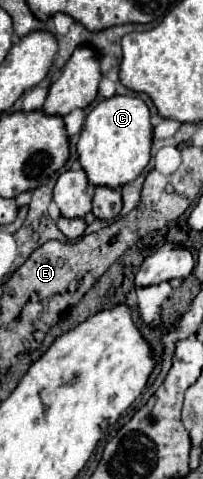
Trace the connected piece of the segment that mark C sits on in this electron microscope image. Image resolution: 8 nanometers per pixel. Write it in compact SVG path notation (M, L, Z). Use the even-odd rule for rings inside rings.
M111 96L101 100L87 116L77 142L77 154L87 178L95 186L121 188L135 180L151 158L153 126L151 112L139 96Z

